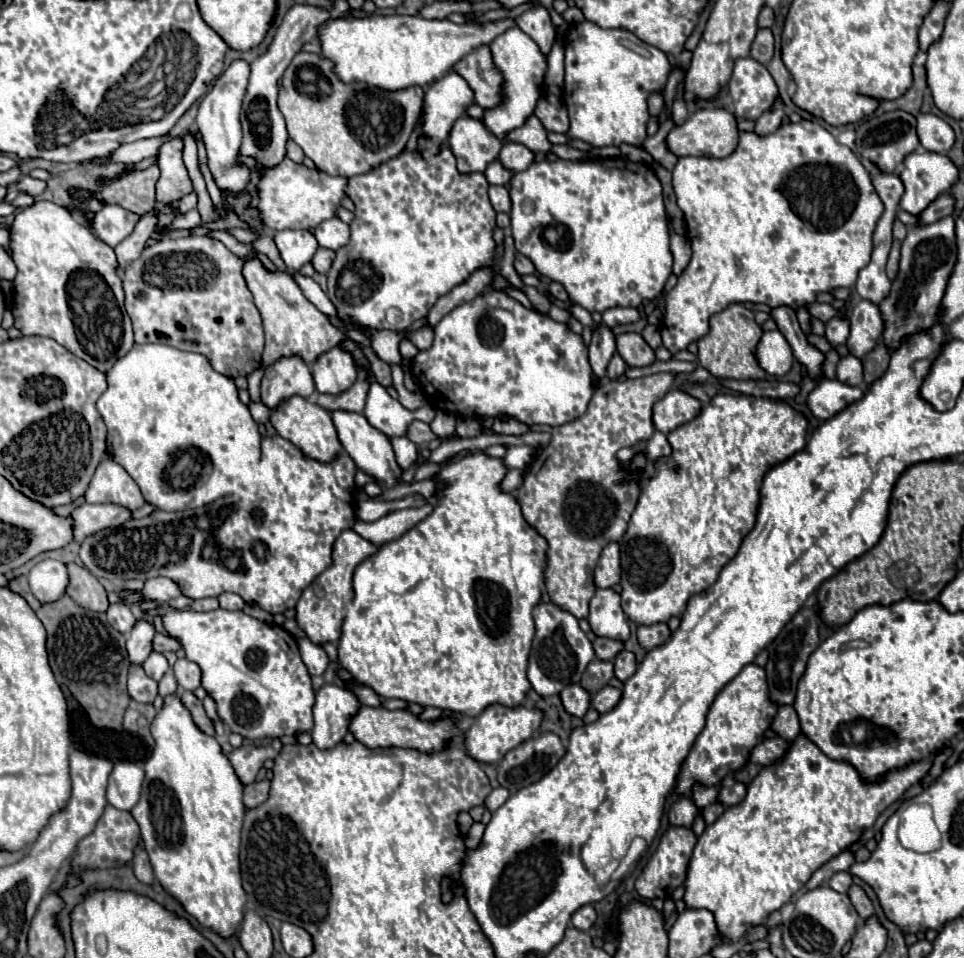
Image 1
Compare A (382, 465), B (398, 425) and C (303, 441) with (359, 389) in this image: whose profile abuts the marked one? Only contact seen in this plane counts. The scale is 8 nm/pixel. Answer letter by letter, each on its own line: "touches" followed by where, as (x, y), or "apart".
A: touches (346, 410)
B: touches (367, 393)
C: touches (321, 406)

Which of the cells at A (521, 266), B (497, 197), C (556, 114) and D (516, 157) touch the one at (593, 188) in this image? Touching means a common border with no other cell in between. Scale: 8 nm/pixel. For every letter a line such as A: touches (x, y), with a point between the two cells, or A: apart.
A: touches (528, 259)
B: touches (510, 201)
C: apart
D: touches (526, 168)

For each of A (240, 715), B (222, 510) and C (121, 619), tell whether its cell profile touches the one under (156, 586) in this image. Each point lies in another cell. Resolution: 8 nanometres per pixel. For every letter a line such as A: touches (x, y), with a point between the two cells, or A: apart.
A: touches (155, 601)
B: touches (166, 577)
C: apart

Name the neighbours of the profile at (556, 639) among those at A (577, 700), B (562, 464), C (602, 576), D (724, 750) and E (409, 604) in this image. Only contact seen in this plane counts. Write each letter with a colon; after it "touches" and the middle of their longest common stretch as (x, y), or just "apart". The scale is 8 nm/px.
A: touches (568, 685)
B: touches (565, 609)
C: apart
D: apart
E: touches (531, 644)

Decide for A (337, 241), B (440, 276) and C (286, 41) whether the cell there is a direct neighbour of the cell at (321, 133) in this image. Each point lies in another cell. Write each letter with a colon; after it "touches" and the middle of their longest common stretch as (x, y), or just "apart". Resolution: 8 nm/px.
A: apart
B: touches (375, 167)
C: touches (277, 93)

